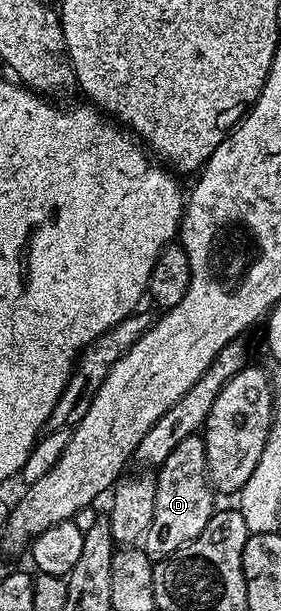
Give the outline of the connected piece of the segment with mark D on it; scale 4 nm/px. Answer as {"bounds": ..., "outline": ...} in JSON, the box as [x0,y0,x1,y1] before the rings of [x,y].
{"bounds":[144,435,216,562],"outline":[[[201,435],[184,438],[157,469],[156,479],[156,514],[152,514],[152,526],[148,526],[144,537],[144,550],[155,562],[195,540],[214,516],[216,492],[206,473],[205,439]]]}

